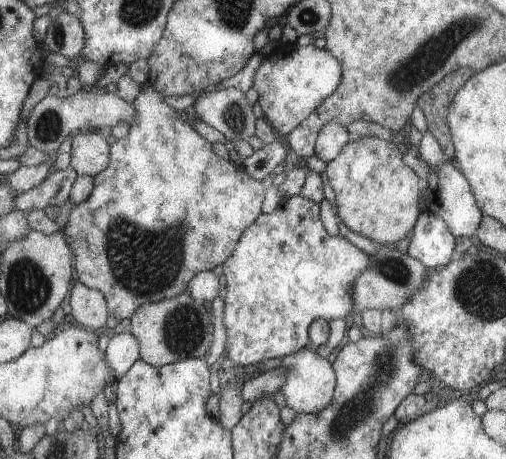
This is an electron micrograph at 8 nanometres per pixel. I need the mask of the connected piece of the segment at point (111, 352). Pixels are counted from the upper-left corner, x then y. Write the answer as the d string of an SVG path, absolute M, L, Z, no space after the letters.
M114 334L104 352L106 364L121 377L140 358L138 341L129 334Z

